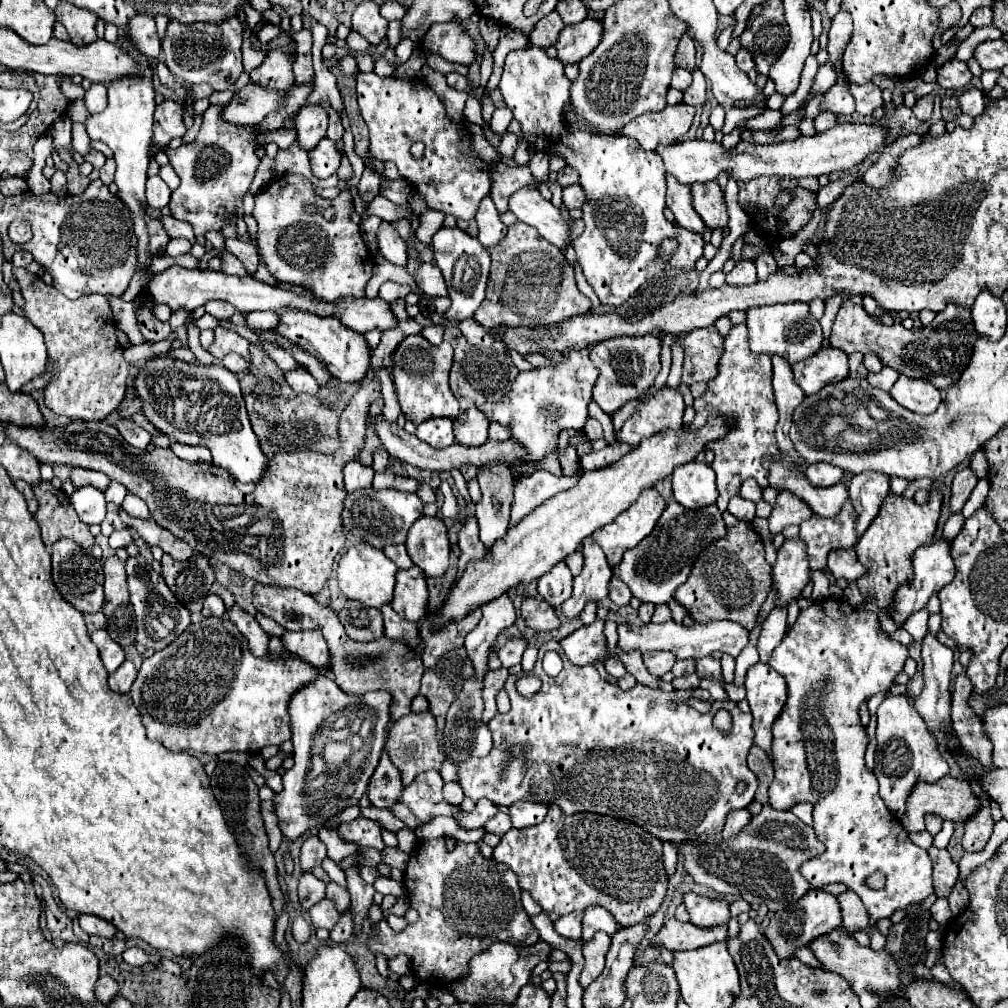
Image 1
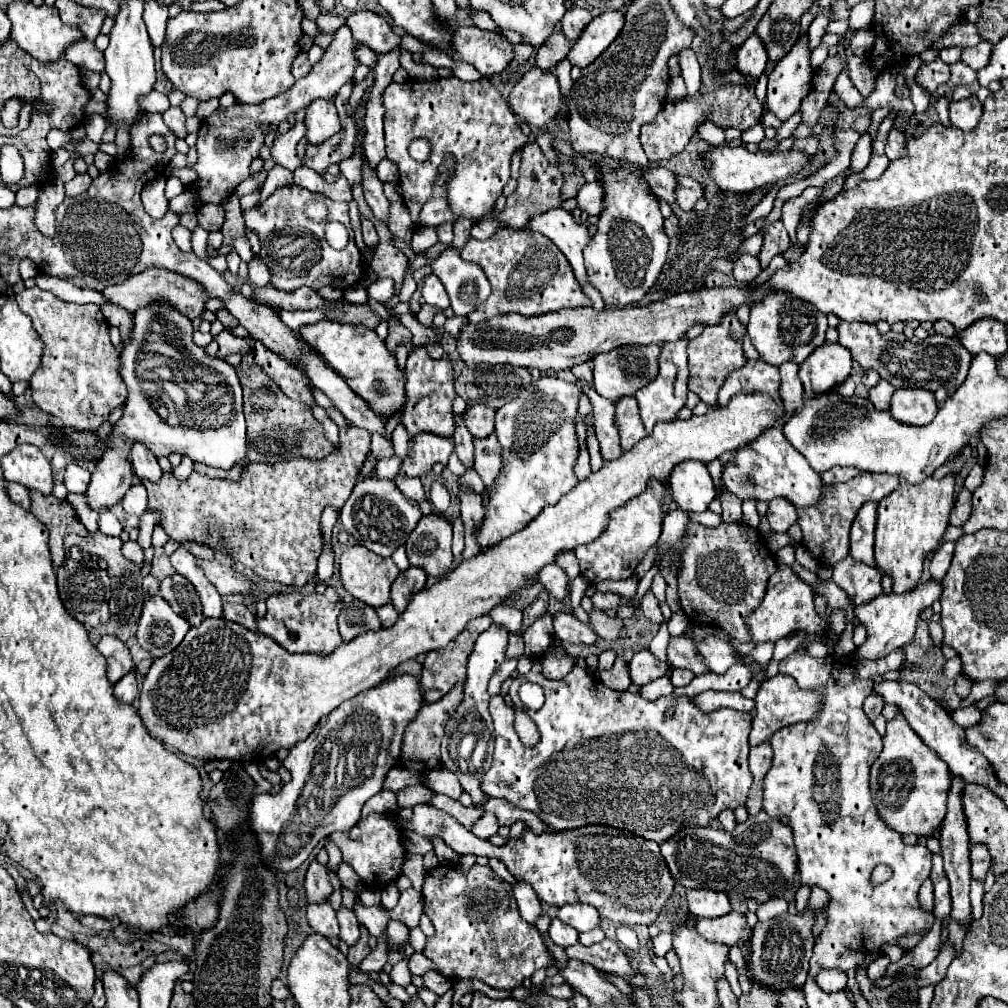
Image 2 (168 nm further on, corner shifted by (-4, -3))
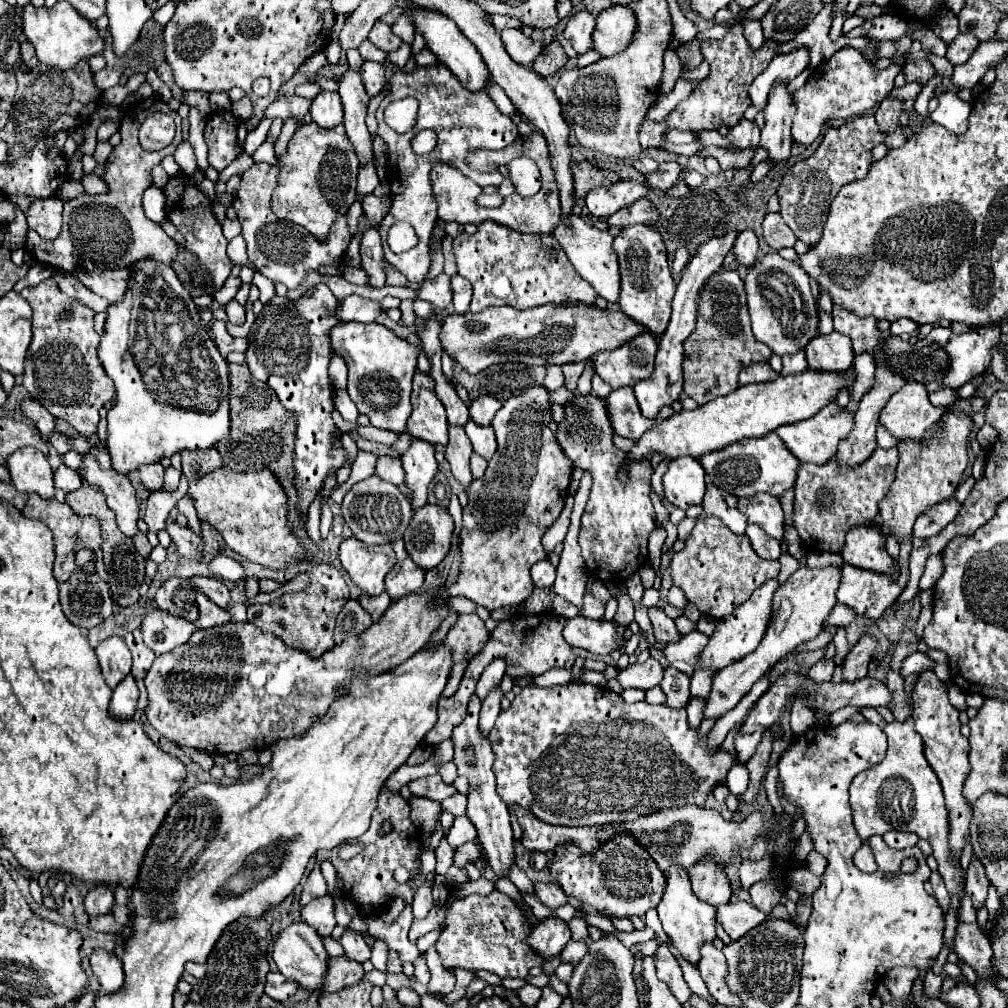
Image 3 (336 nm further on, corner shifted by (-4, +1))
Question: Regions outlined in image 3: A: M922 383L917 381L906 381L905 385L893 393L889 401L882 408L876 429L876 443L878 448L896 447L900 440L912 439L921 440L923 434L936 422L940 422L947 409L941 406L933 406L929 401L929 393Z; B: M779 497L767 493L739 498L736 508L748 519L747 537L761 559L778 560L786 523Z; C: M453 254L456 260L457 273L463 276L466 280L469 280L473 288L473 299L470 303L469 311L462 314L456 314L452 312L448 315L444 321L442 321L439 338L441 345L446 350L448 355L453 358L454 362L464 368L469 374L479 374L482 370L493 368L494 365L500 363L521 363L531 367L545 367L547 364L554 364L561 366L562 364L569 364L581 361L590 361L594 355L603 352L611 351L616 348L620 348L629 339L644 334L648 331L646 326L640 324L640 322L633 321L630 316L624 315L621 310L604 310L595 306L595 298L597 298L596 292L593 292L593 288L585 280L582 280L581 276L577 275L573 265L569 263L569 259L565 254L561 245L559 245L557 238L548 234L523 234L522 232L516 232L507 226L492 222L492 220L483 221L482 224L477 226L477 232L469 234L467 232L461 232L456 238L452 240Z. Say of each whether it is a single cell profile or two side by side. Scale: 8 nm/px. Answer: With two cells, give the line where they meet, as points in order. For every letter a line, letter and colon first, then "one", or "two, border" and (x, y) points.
A: two, border (878, 421), (889, 431), (899, 440)
B: two, border (748, 523), (756, 523), (767, 534), (781, 541)
C: two, border (593, 305), (549, 302), (521, 310), (498, 305), (469, 311)

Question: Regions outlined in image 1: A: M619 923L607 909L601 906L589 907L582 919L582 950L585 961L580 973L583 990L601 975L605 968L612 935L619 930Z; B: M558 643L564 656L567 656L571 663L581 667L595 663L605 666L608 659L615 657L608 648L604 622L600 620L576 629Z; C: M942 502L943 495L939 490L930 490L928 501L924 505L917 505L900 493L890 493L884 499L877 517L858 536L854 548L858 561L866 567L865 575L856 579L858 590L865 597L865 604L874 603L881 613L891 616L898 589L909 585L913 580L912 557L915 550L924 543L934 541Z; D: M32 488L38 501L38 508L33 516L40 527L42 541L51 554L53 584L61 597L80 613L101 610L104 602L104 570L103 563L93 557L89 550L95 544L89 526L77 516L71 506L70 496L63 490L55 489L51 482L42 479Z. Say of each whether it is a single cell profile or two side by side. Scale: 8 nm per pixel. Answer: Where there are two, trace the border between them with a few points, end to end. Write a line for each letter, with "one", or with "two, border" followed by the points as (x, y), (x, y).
A: two, border (611, 936), (606, 932), (598, 931), (589, 940), (582, 942)
B: one
C: one
D: two, border (48, 548), (58, 538), (63, 537), (74, 540), (88, 548)

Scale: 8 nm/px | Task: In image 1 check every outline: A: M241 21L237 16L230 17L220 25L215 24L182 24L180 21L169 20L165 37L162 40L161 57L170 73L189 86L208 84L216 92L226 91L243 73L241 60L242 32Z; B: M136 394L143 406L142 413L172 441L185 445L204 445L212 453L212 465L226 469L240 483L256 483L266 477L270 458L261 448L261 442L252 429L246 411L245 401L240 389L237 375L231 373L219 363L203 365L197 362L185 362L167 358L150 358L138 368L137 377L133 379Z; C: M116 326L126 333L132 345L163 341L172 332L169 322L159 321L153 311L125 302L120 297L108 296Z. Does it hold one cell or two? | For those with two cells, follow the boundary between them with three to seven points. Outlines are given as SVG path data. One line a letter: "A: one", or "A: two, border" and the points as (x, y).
A: one
B: one
C: two, border (139, 307), (136, 310), (136, 321), (145, 341)

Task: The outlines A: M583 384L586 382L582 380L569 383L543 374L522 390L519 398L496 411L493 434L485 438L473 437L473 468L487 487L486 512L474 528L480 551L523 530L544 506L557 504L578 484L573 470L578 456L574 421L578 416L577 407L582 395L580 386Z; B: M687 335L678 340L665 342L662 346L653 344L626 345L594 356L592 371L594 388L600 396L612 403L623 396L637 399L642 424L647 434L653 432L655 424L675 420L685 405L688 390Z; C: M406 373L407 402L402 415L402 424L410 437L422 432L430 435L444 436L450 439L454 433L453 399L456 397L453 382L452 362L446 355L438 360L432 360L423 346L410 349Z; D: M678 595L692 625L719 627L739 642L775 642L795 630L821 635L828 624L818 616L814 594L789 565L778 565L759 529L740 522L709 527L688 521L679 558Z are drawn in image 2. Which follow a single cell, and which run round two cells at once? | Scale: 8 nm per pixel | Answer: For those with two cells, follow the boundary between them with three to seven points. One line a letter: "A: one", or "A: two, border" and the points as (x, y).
A: two, border (494, 432), (501, 447), (500, 469), (497, 472), (496, 478), (487, 488)
B: two, border (661, 346), (657, 359), (656, 375), (641, 387), (634, 396)
C: one
D: two, border (778, 565), (767, 580), (764, 595), (760, 602), (744, 618), (744, 624), (750, 640)

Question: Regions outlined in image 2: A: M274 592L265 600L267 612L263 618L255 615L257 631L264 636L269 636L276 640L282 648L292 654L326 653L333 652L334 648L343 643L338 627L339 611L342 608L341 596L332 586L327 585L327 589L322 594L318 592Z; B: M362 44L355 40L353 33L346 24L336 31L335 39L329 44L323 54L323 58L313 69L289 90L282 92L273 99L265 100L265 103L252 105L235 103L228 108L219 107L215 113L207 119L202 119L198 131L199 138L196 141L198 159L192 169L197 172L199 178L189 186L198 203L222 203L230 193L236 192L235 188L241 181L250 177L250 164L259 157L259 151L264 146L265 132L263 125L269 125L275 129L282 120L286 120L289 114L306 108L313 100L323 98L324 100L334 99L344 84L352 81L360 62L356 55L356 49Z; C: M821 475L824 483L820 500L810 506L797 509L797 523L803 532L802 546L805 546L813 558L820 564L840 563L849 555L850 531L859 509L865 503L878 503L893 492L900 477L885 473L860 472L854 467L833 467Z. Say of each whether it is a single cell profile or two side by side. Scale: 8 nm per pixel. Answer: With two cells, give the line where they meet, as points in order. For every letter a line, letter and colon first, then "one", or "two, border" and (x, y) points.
A: one
B: one
C: two, border (860, 473), (844, 481), (824, 484)

